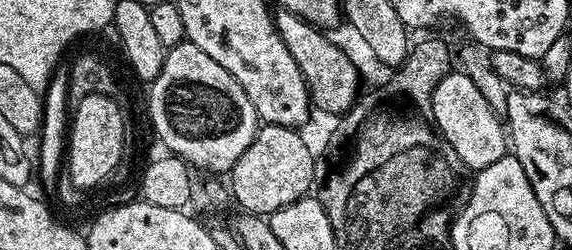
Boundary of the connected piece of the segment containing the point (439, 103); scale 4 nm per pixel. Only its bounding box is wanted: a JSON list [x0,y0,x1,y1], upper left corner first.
[429,70,509,170]

